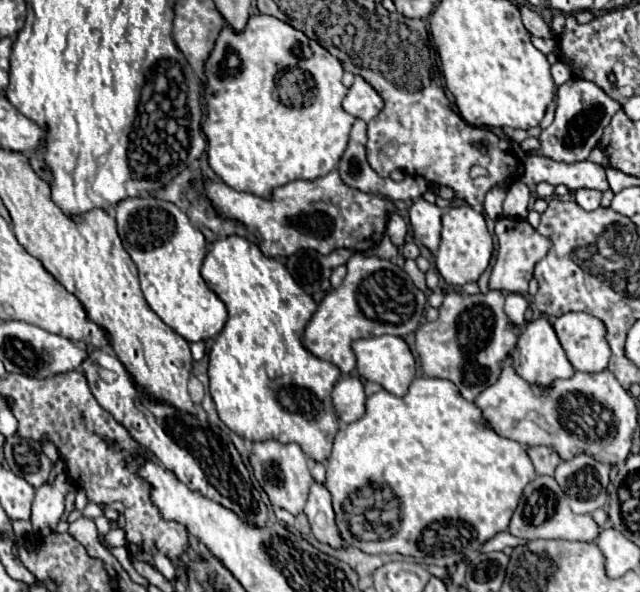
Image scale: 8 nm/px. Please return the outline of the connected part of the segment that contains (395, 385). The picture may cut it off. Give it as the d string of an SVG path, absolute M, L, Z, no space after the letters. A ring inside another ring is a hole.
M380 335L380 337L368 337L368 339L356 339L352 343L352 349L358 359L358 373L366 381L382 385L386 391L394 395L406 395L414 375L416 375L416 363L412 357L410 347L402 337L396 335Z

